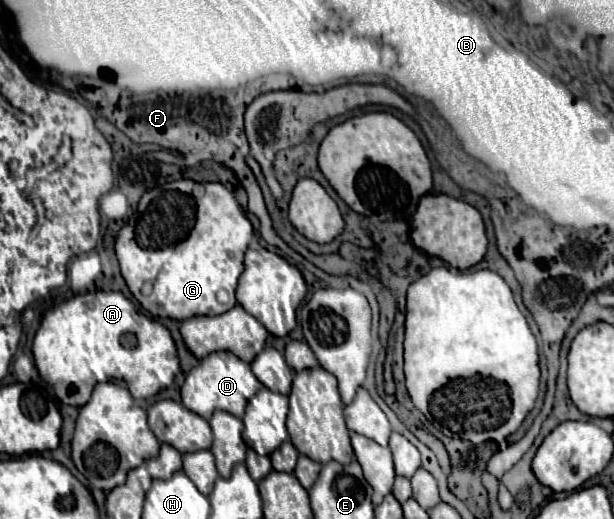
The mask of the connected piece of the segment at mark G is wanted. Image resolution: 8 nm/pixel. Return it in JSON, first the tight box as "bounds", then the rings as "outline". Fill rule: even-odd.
{"bounds":[115,179,253,321],"outline":[[[179,179],[143,193],[135,215],[117,233],[115,253],[129,291],[145,311],[155,317],[185,321],[195,315],[225,313],[237,305],[237,279],[243,273],[243,255],[251,237],[253,227],[229,189],[221,183],[195,183],[191,179]]]}

